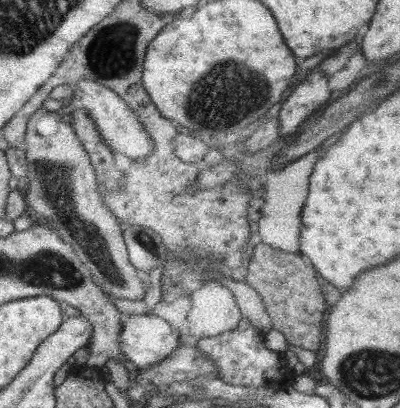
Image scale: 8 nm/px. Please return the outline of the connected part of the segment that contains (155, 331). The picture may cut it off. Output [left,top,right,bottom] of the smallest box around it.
[120,314,180,367]

